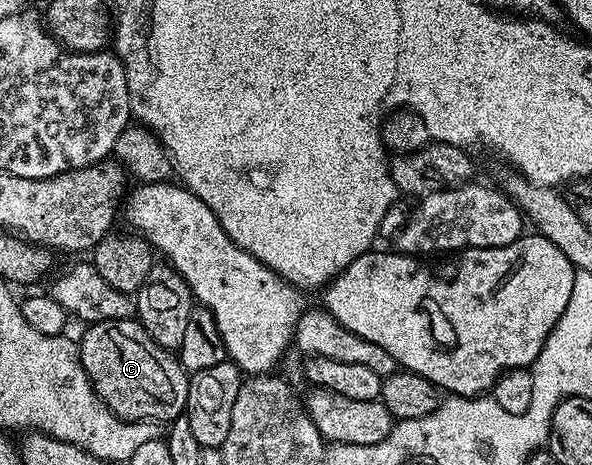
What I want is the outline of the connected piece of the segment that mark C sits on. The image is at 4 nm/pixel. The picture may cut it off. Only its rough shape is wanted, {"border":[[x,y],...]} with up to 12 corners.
{"border":[[137,319],[79,338],[94,391],[125,421],[186,412],[190,374]]}

